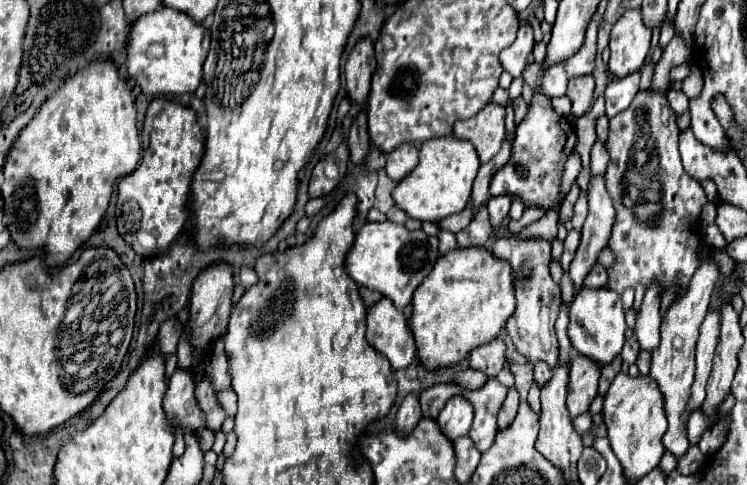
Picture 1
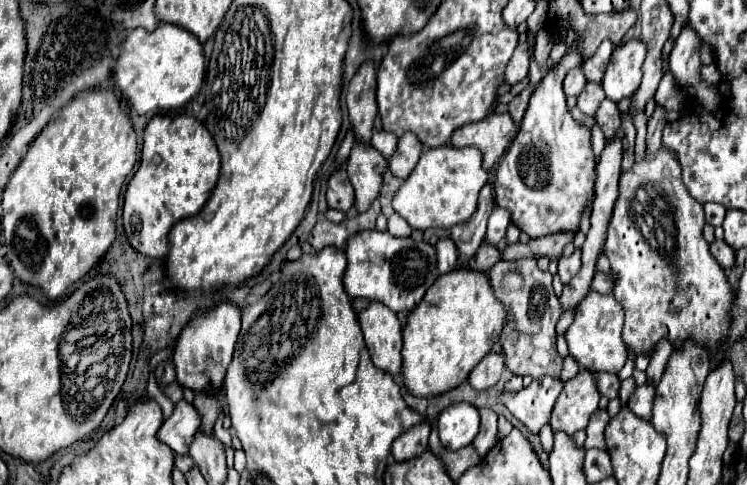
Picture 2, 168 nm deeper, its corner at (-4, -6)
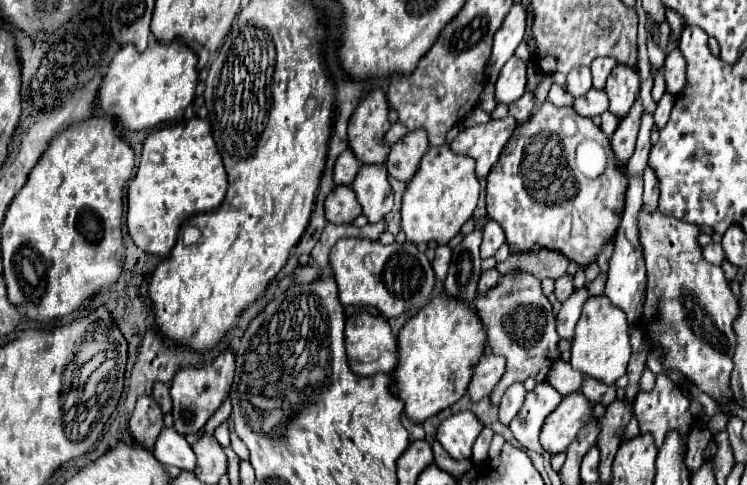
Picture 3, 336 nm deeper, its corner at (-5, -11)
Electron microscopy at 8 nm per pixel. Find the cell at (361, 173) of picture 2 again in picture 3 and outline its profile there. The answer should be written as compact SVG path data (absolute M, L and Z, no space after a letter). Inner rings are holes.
M384 163L362 165L352 189L362 205L362 213L370 223L378 223L392 209L392 187L388 183L388 171Z

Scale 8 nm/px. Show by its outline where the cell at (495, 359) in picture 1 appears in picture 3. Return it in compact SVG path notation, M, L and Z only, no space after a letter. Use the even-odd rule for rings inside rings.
M484 355L478 365L474 367L472 381L468 385L468 395L472 401L480 401L488 397L494 389L494 385L502 379L506 367L506 359L500 355Z

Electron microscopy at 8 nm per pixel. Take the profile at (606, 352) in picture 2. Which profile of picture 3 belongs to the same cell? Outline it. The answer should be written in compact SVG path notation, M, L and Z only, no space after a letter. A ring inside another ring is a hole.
M606 295L590 297L584 303L582 317L576 325L570 365L588 377L594 377L594 379L600 379L600 381L612 385L618 377L626 375L628 359L632 355L628 331L630 331L628 319L626 319L626 313L622 309L614 307L610 303L610 299L606 299Z

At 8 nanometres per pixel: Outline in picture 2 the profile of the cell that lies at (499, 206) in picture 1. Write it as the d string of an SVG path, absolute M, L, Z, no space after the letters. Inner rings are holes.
M495 208L493 214L489 216L489 224L487 224L487 232L485 232L485 242L495 246L505 238L505 230L509 226L509 212L503 208Z

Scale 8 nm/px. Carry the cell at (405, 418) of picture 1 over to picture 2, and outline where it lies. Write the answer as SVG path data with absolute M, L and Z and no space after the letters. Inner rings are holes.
M409 428L403 432L395 442L393 442L393 458L395 462L405 462L411 460L427 450L427 440L429 440L429 430L431 428Z

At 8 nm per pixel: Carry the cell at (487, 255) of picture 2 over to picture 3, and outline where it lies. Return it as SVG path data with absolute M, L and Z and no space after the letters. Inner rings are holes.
M496 269L484 271L480 277L480 283L478 283L478 293L484 293L488 287L494 287L494 283L498 283L498 279L500 279L500 273Z

